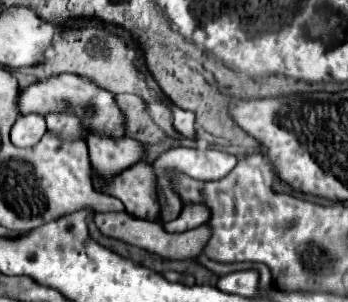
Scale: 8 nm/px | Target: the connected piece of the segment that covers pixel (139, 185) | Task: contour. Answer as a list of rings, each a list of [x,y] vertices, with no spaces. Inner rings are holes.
[[[134,163],[126,171],[106,179],[100,191],[118,197],[124,203],[126,211],[130,211],[130,215],[138,219],[160,219],[156,175],[150,163]]]

